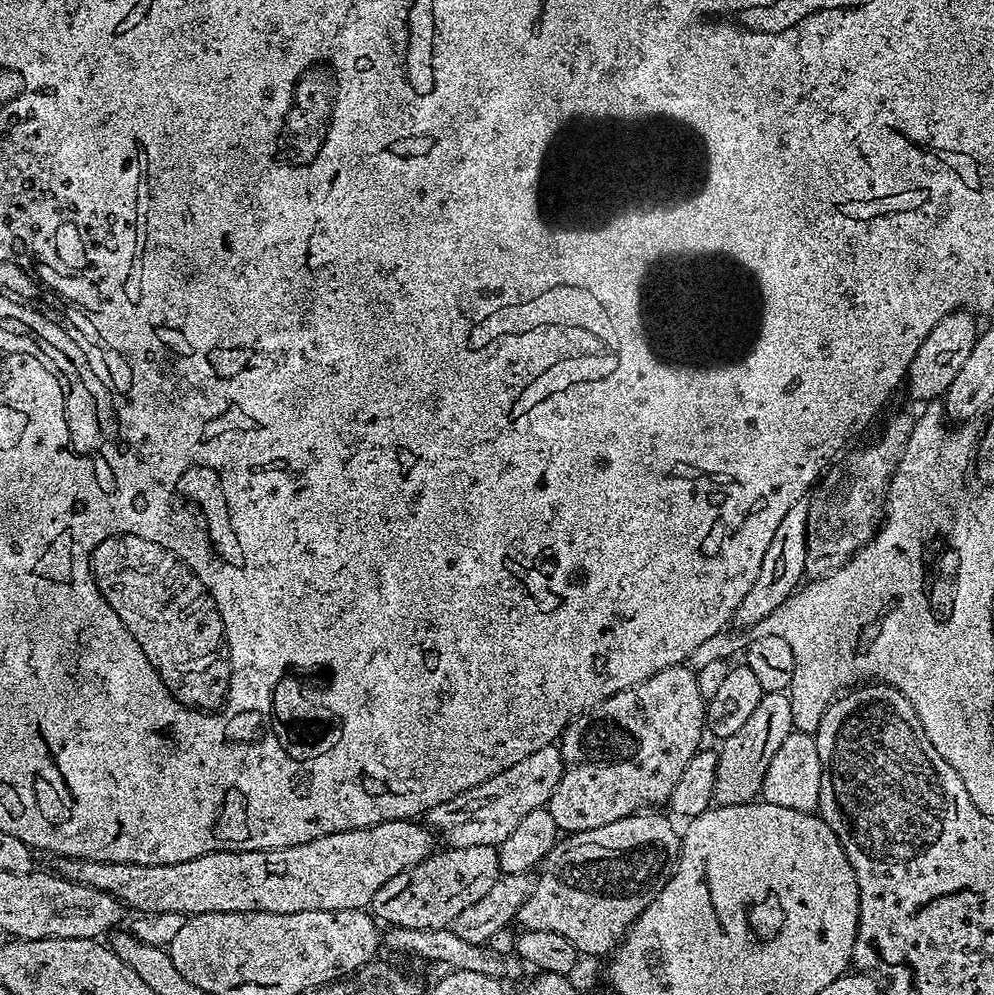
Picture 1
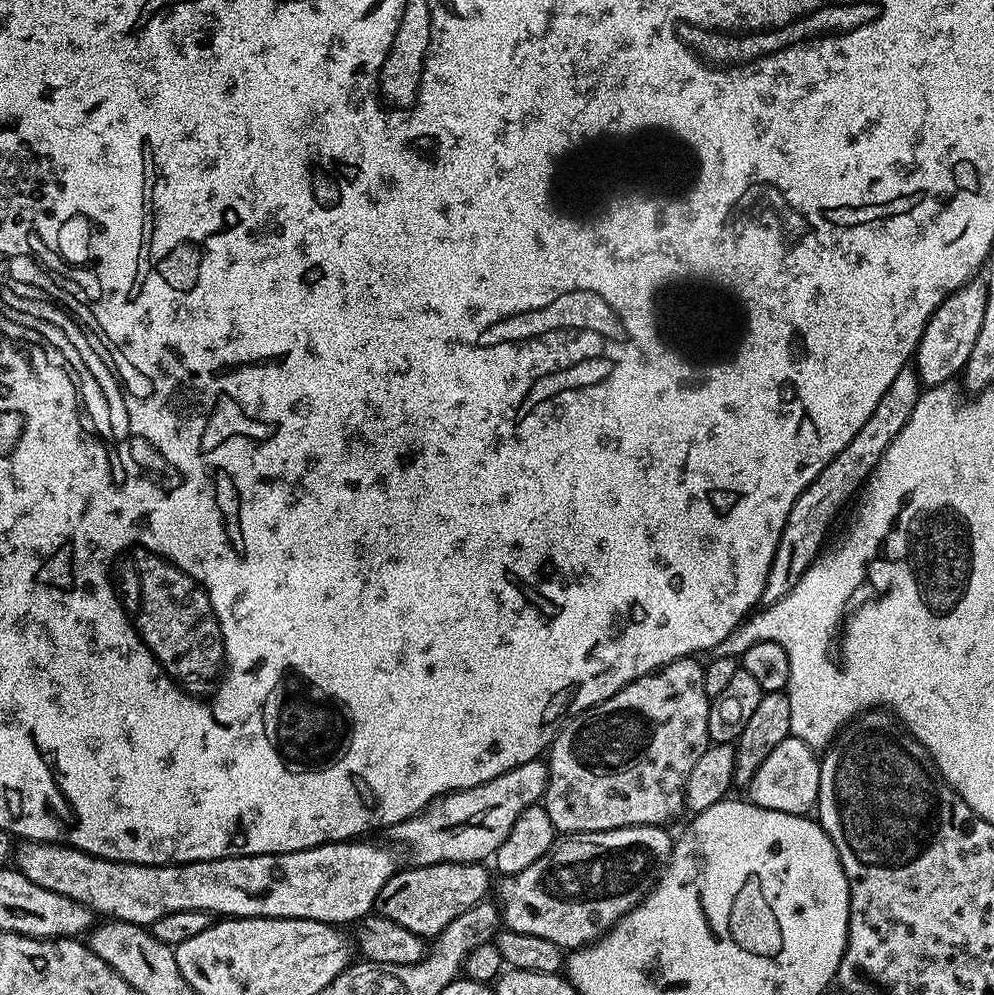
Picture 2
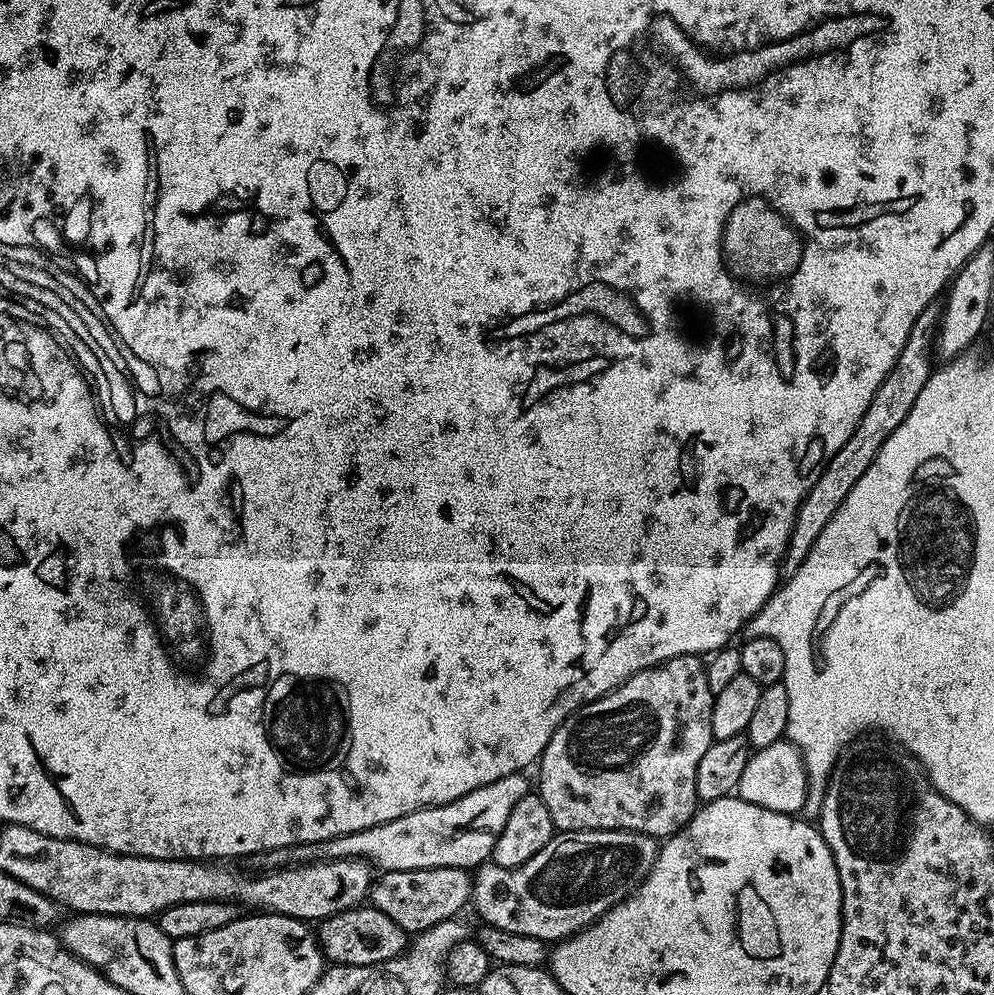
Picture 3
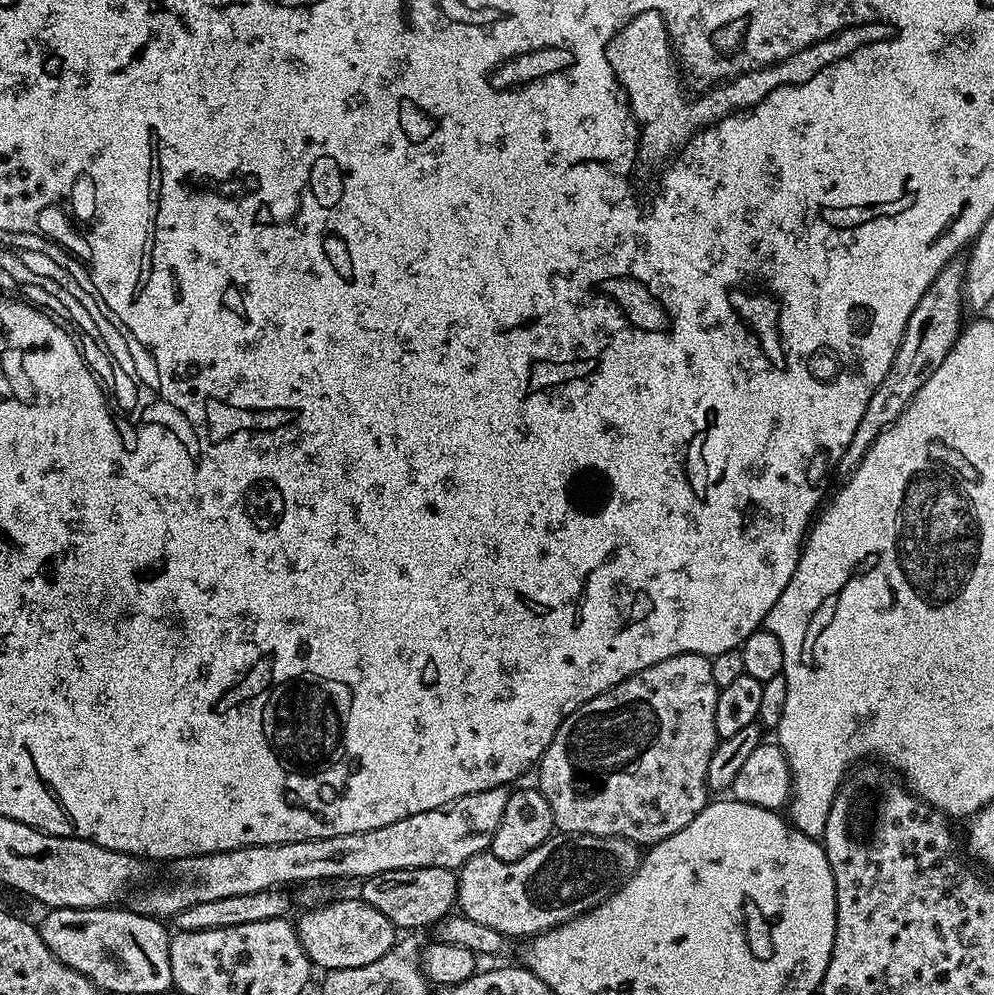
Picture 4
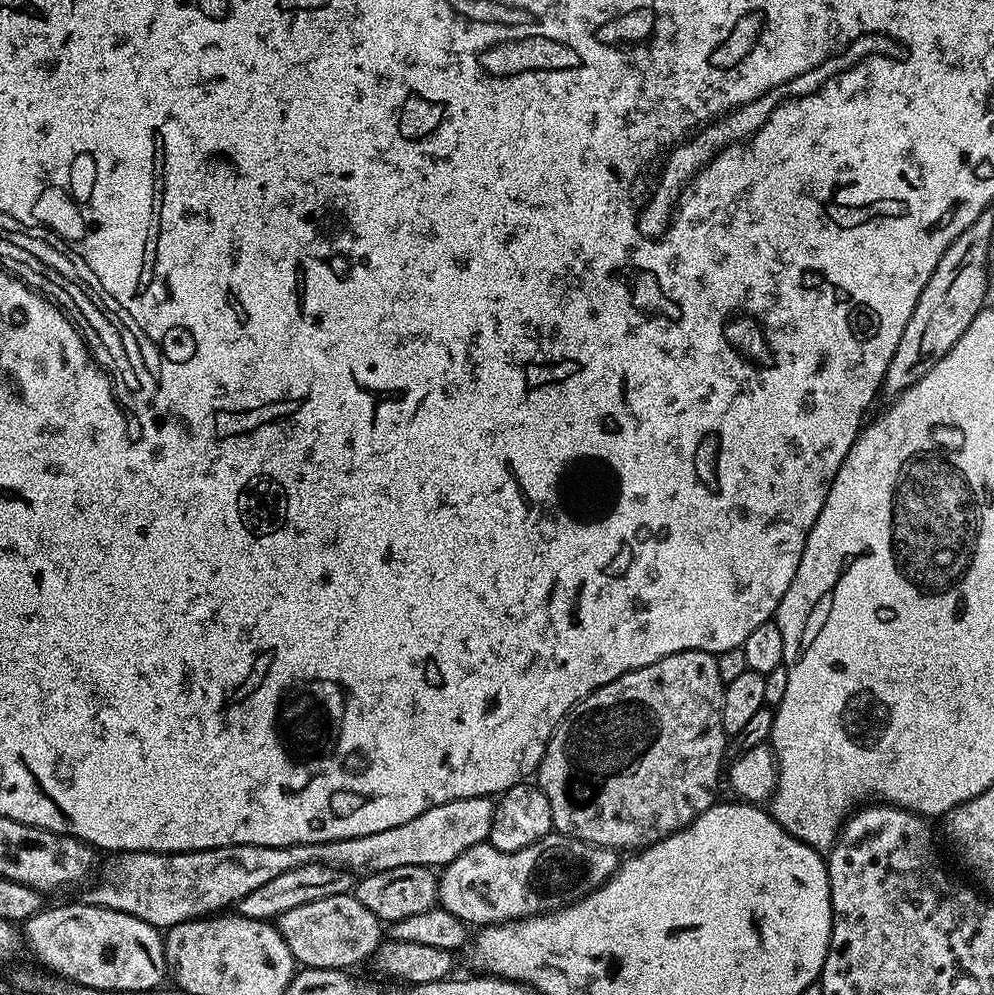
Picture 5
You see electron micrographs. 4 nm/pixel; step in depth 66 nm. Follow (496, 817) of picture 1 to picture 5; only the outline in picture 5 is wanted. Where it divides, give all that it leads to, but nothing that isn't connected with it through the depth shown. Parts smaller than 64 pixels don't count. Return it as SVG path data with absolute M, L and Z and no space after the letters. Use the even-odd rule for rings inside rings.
M487 796L462 798L434 806L418 814L418 818L410 818L410 822L402 822L402 826L394 826L378 834L366 834L358 838L321 844L292 844L289 848L231 844L225 848L214 848L211 852L117 852L107 857L104 869L103 864L99 869L98 879L95 881L96 889L93 890L90 900L93 904L99 904L101 908L118 910L122 914L142 918L142 922L150 922L150 926L167 930L187 920L206 918L211 914L231 909L242 898L246 898L246 894L258 890L258 886L278 878L278 874L286 874L286 870L307 864L325 864L352 874L394 870L394 866L426 866L436 870L454 862L454 858L462 854L462 850L470 850L470 846L478 846L487 841L495 809L495 803Z

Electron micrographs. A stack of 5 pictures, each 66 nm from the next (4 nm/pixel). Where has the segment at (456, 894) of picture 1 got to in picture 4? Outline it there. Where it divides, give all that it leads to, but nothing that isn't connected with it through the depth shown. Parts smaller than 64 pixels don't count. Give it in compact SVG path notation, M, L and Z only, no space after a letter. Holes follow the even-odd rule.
M411 868L410 870L386 870L386 874L374 874L359 885L359 895L374 910L382 910L397 929L431 929L443 916L457 907L456 872L450 868Z

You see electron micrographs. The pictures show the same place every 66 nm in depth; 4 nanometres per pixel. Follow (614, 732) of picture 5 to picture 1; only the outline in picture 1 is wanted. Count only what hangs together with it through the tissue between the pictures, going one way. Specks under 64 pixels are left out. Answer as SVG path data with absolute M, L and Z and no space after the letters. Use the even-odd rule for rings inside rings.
M675 664L674 667L659 672L652 676L651 679L644 680L641 684L636 684L633 688L622 690L618 694L611 696L610 699L596 705L591 712L576 717L564 729L564 735L558 741L564 769L562 770L562 778L546 805L549 814L554 818L557 829L564 834L589 832L590 830L598 830L598 826L610 826L610 822L618 822L627 816L634 816L643 813L645 810L655 809L652 808L655 804L667 805L674 786L678 785L678 780L682 777L683 770L686 769L686 766L689 765L690 760L694 758L696 753L701 750L702 743L700 743L700 739L703 736L706 736L706 701L702 698L702 694L698 694L696 673L684 664Z

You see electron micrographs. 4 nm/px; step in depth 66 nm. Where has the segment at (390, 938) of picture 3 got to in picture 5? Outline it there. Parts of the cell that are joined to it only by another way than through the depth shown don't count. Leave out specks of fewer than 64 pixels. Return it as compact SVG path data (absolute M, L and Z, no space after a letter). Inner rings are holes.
M348 892L294 906L294 910L286 910L286 914L278 917L275 926L282 938L286 938L286 946L290 946L297 965L305 968L352 970L363 960L371 961L386 936L379 918L370 914L356 895Z

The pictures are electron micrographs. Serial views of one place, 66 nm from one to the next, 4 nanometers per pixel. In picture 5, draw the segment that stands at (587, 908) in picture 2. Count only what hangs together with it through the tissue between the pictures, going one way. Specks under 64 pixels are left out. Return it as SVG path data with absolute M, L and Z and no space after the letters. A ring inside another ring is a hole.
M559 834L543 836L538 842L513 852L503 852L487 842L470 846L454 862L443 865L438 876L438 904L469 926L543 916L602 887L616 872L616 856L615 848L603 848Z

